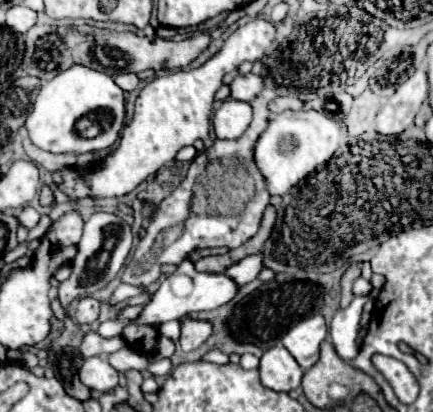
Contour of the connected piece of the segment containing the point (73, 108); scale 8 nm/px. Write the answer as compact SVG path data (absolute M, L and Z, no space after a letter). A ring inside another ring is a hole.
M73 65L67 71L59 73L55 79L41 85L33 111L29 113L25 127L29 131L31 141L51 153L89 153L101 151L115 143L125 121L125 97L123 91L115 85L115 81L101 71L89 69L85 65ZM97 113L101 133L93 139L85 139L77 133L75 125L81 117Z

